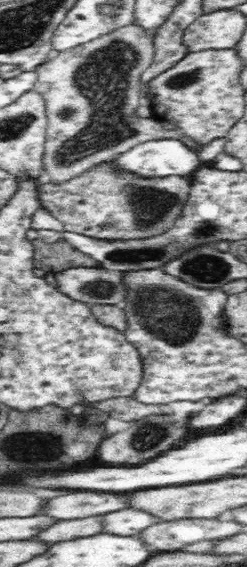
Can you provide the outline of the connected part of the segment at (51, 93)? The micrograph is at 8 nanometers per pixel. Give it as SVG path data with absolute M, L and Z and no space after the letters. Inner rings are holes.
M135 21L129 24L121 25L119 28L110 29L109 32L97 36L85 44L80 44L75 46L75 48L70 48L59 52L57 56L53 59L48 59L45 61L45 64L42 64L37 70L38 75L37 84L35 84L34 91L36 91L44 100L46 105L46 116L47 116L47 136L44 145L44 155L41 158L41 174L42 177L41 183L49 183L50 186L60 187L65 183L68 183L71 179L76 179L78 176L84 174L89 170L92 170L93 167L99 167L103 163L109 162L113 156L127 152L131 148L138 146L139 144L144 144L145 142L150 142L153 140L177 140L180 144L183 144L188 150L198 155L200 152L205 150L207 145L203 143L197 143L195 139L191 139L191 136L187 136L179 132L177 129L171 129L168 125L157 122L155 119L137 119L135 118L134 113L137 111L137 108L143 103L143 97L141 88L143 86L142 75L145 72L146 68L153 62L154 59L154 40L152 35L148 33L146 28L143 28L141 25L137 24Z

